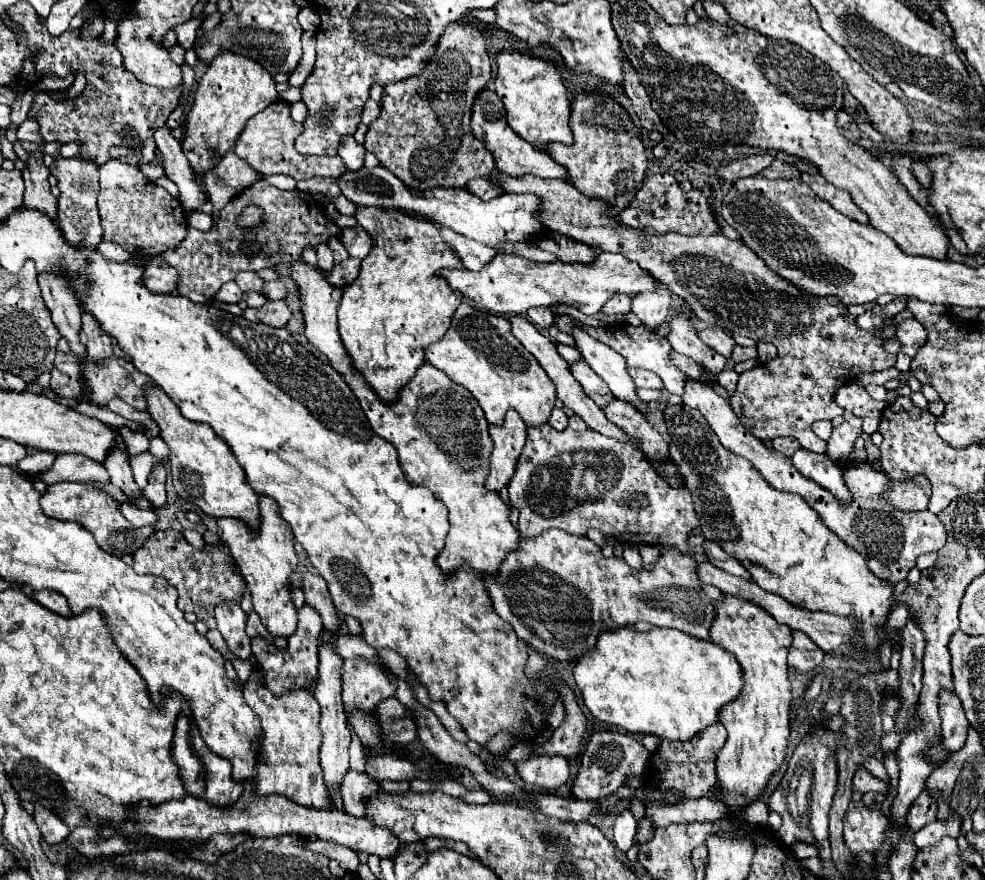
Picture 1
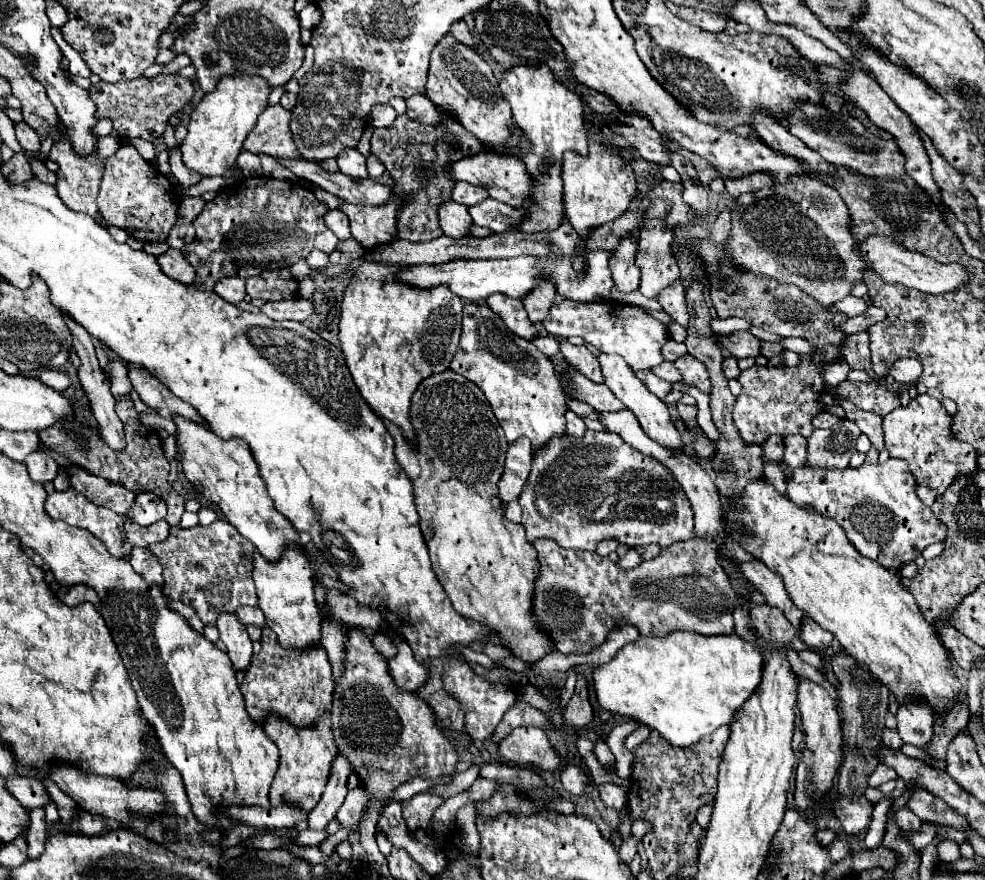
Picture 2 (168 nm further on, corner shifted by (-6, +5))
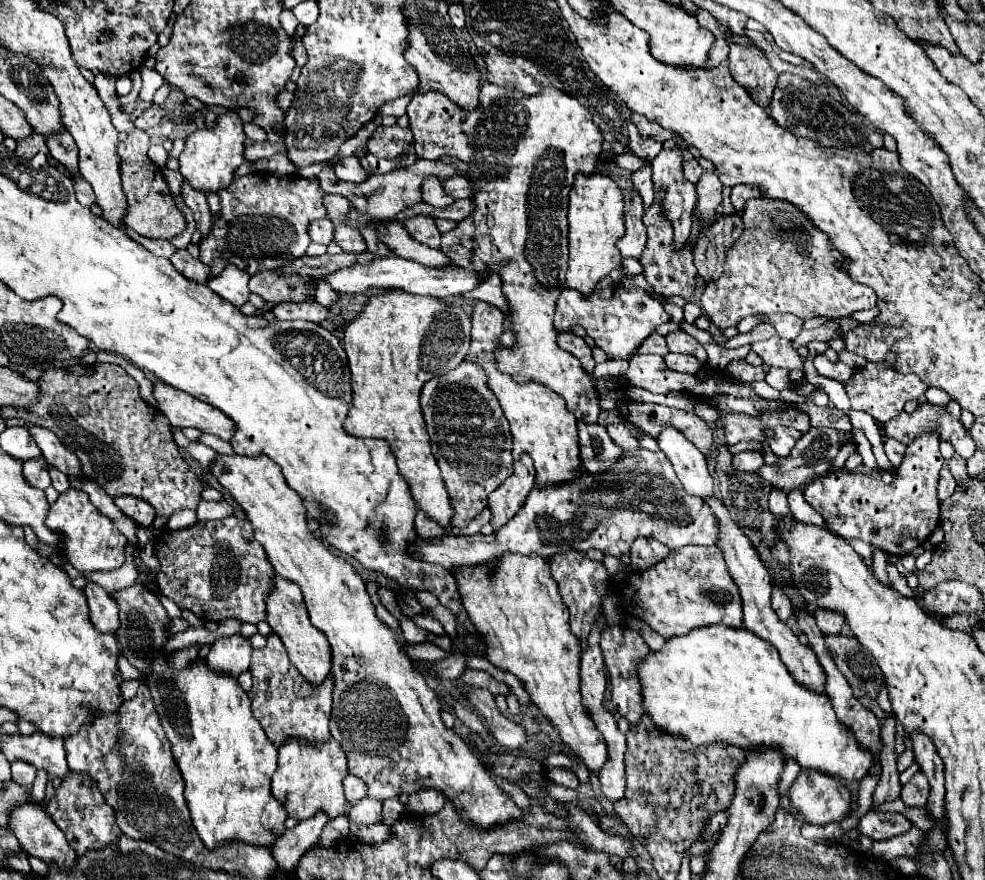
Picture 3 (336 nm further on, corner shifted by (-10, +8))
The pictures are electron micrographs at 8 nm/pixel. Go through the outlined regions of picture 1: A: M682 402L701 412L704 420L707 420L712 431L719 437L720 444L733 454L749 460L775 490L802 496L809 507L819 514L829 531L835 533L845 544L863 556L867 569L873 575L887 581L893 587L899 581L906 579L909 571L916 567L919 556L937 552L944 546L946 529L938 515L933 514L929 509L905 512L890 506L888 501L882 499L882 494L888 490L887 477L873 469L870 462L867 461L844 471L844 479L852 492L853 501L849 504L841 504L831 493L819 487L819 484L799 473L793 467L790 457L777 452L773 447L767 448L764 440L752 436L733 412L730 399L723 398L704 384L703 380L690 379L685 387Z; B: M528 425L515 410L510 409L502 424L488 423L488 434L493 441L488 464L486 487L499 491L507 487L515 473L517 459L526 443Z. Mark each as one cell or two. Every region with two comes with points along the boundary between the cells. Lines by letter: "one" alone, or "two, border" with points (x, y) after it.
A: one
B: one

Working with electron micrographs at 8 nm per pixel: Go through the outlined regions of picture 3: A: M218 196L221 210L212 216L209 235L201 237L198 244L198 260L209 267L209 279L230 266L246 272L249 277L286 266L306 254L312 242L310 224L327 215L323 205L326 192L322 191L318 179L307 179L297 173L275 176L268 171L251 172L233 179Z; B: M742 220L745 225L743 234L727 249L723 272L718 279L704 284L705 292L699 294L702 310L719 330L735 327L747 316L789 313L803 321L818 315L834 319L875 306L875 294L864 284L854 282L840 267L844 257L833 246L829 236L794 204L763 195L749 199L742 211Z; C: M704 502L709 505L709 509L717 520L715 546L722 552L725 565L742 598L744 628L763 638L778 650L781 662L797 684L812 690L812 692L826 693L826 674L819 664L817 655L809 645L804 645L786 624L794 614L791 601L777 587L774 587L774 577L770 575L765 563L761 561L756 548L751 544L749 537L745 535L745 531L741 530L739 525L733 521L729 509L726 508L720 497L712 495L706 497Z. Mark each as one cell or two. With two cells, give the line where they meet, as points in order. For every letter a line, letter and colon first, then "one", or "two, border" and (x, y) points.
A: one
B: one
C: two, border (774, 587), (771, 590), (771, 608), (785, 623)

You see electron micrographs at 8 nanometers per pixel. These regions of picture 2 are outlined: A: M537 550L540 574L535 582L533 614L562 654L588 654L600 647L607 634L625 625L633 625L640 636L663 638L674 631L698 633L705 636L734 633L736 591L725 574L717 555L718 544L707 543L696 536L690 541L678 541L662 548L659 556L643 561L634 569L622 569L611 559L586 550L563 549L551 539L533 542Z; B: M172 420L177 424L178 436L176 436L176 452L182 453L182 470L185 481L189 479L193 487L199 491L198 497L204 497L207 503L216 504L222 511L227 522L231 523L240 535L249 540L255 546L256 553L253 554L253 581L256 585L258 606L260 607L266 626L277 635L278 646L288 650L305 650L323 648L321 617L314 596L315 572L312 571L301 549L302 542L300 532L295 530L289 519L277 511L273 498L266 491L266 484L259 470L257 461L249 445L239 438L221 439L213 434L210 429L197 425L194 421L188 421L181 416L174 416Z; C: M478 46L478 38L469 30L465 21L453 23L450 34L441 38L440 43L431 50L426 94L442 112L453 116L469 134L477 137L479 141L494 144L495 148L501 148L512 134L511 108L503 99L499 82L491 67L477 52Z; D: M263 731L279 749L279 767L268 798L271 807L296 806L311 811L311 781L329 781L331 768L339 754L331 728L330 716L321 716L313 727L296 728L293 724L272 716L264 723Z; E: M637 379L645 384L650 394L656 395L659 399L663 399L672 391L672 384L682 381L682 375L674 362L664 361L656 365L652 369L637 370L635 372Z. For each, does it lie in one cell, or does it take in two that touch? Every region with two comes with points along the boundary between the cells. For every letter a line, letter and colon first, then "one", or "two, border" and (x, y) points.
A: one
B: two, border (300, 547), (290, 543), (276, 561), (267, 559), (260, 552), (256, 552)
C: two, border (450, 34), (458, 41), (471, 46), (475, 50)
D: one
E: two, border (652, 369), (652, 372), (658, 377), (669, 380), (672, 383)

